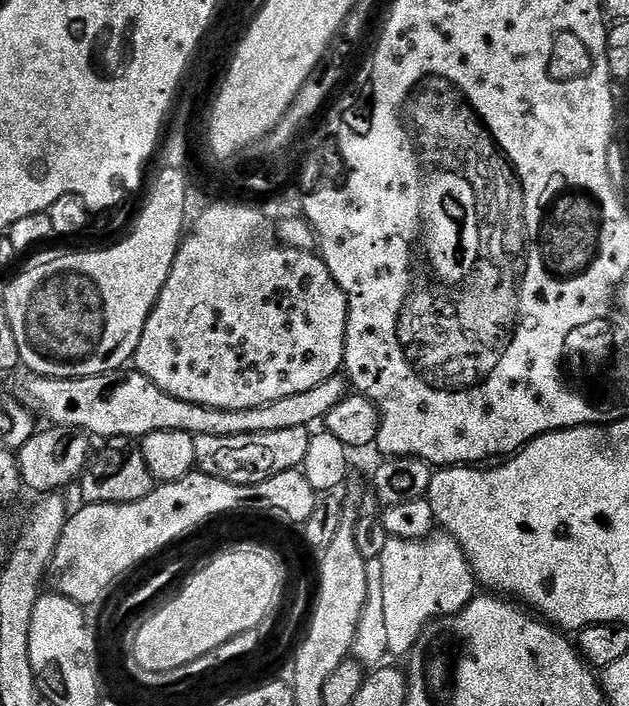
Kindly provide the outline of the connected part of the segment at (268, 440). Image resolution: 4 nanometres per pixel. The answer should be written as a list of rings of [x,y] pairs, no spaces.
[[[309,429],[273,430],[270,434],[230,434],[221,438],[219,434],[202,434],[194,442],[194,458],[196,468],[214,478],[222,478],[222,482],[234,482],[238,486],[250,486],[258,482],[266,482],[266,478],[274,478],[274,474],[282,474],[299,469],[306,458]]]

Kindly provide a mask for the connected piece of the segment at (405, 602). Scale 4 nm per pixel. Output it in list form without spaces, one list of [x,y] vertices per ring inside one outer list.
[[[443,530],[433,531],[426,540],[389,537],[379,559],[382,566],[382,602],[385,605],[386,638],[389,655],[407,657],[428,623],[458,613],[478,592],[478,581],[460,544]]]

